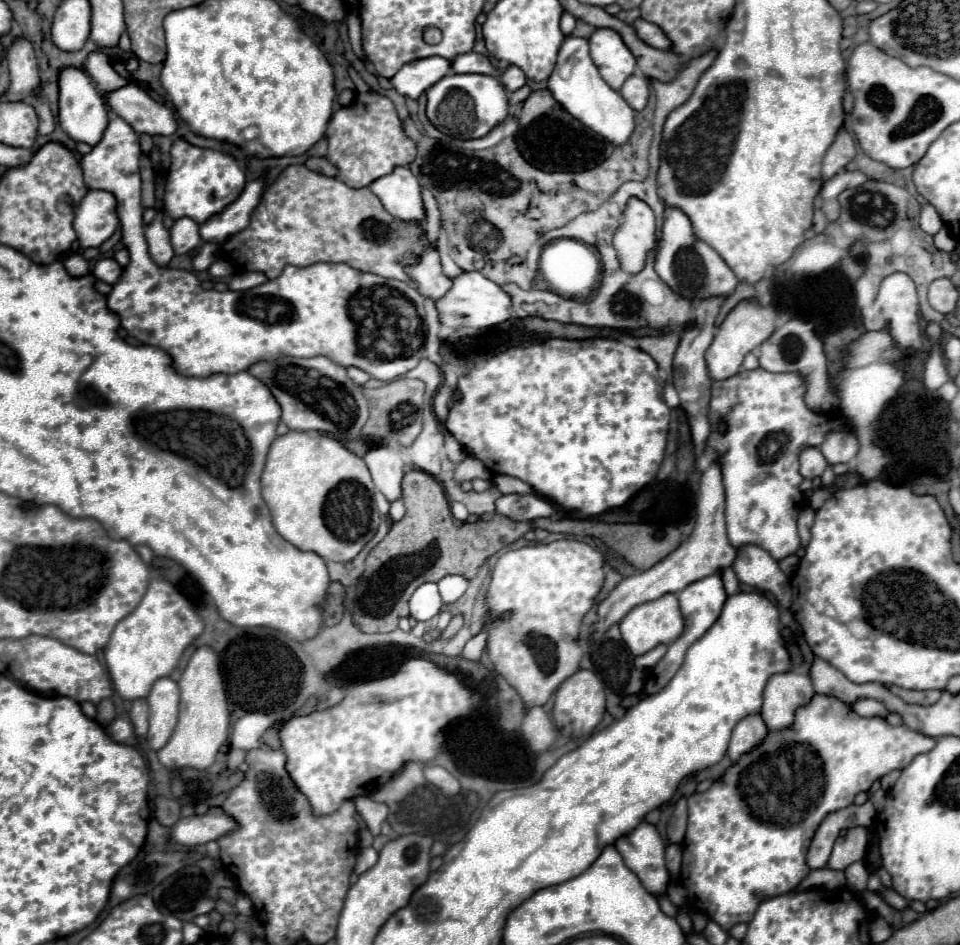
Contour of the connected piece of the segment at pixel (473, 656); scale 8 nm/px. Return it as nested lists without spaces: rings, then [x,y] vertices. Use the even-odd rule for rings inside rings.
[[[483,629],[479,635],[475,635],[473,639],[467,641],[467,645],[463,649],[463,657],[471,659],[471,661],[479,661],[481,653],[485,651],[485,645],[487,645],[487,631]]]

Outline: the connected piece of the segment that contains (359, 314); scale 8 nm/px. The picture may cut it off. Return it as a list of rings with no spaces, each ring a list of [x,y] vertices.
[[[111,119],[103,139],[91,153],[83,155],[81,167],[89,189],[111,191],[117,199],[117,215],[123,229],[123,243],[129,249],[131,263],[107,297],[107,305],[121,317],[127,333],[145,345],[167,351],[175,369],[189,377],[207,377],[213,373],[241,373],[257,361],[275,361],[281,357],[317,357],[325,355],[341,367],[357,367],[379,381],[393,381],[411,371],[423,357],[427,337],[427,321],[423,297],[405,281],[385,279],[373,273],[355,271],[345,263],[315,263],[309,267],[285,267],[285,271],[263,285],[247,291],[215,291],[201,289],[199,279],[181,269],[159,267],[151,261],[145,243],[141,179],[139,179],[139,135],[123,123]]]

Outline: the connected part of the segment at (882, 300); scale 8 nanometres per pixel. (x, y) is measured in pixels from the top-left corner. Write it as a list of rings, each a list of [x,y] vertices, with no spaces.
[[[893,273],[883,279],[883,283],[879,287],[879,295],[871,303],[871,307],[868,307],[868,323],[864,324],[864,328],[866,330],[879,329],[887,321],[891,323],[891,335],[895,335],[895,341],[901,347],[907,347],[907,349],[921,347],[923,333],[919,327],[919,301],[917,301],[917,293],[915,293],[915,283],[905,273]]]

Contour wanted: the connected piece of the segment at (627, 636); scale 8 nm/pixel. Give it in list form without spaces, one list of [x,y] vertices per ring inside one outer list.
[[[667,593],[655,601],[647,601],[641,603],[637,607],[633,607],[623,619],[621,619],[621,635],[623,641],[627,643],[627,647],[631,649],[633,655],[645,655],[647,651],[651,651],[657,645],[671,645],[681,633],[683,633],[683,615],[679,611],[679,601],[673,593]]]

